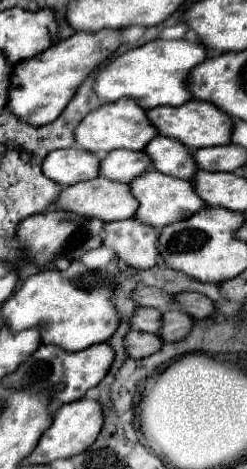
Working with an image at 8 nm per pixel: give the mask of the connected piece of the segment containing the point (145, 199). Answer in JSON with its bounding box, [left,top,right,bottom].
[129,170,207,228]

